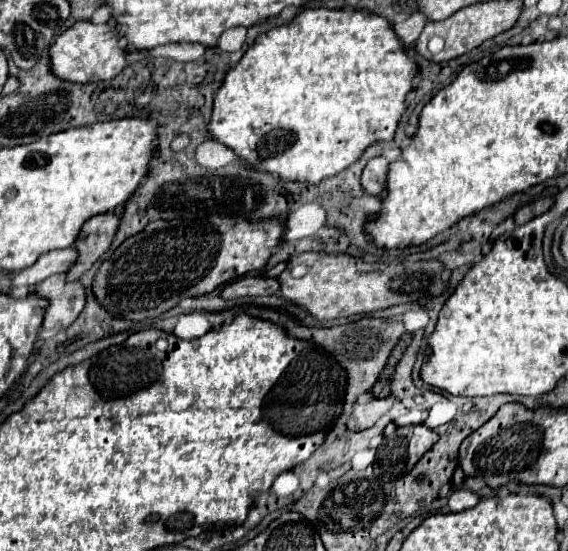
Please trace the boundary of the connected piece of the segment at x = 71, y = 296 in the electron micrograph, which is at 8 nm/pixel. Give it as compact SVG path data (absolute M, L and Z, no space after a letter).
M55 274L51 278L47 278L45 282L41 282L37 286L37 294L47 298L49 300L49 306L47 306L47 312L45 312L45 322L43 322L43 328L53 328L57 324L61 326L71 326L79 314L85 310L85 304L87 304L87 292L85 292L85 286L81 282L67 282L67 274Z

